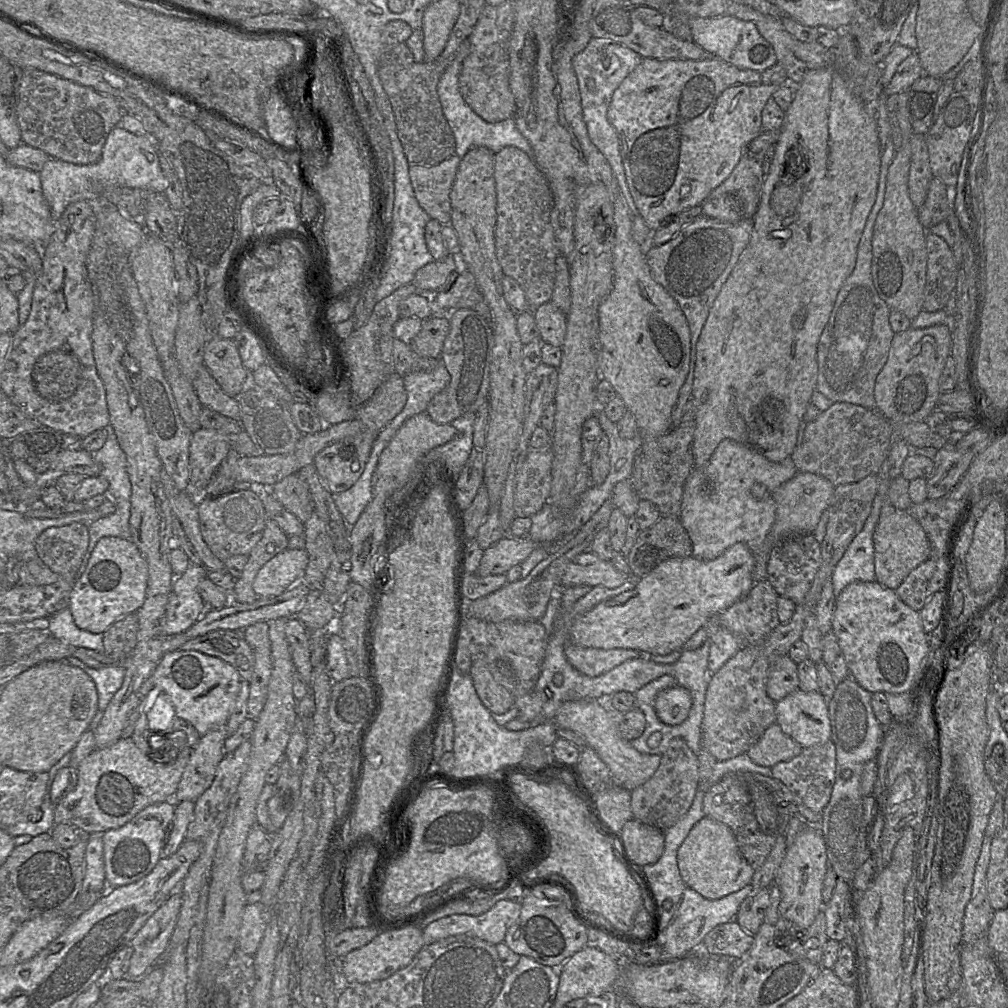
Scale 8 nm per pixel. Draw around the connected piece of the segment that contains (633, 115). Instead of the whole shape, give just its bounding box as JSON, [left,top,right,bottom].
[607,56,788,232]

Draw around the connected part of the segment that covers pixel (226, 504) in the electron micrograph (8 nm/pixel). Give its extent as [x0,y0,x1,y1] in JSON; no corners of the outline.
[198,488,268,561]

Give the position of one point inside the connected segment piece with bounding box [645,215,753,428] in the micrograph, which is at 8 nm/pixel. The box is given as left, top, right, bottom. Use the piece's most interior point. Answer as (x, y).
(692, 267)

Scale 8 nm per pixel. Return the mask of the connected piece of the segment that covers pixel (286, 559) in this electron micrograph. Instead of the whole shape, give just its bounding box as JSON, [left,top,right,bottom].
[253,548,309,597]

